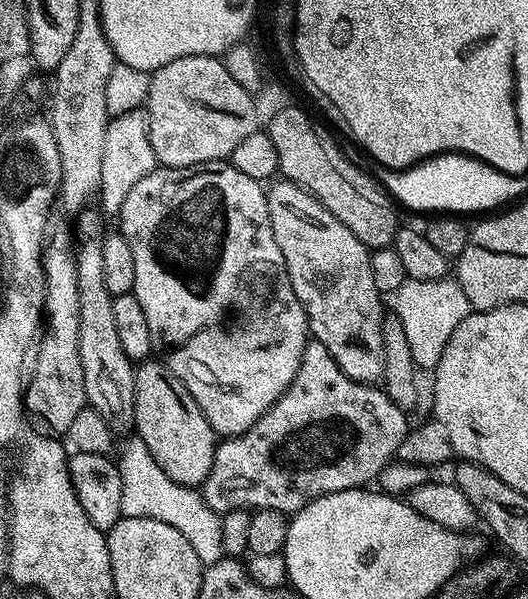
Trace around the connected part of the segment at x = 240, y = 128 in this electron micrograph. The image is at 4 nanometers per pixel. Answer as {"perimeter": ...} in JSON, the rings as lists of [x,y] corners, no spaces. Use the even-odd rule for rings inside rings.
{"perimeter":[[[184,56],[164,64],[164,68],[150,74],[150,91],[144,107],[150,119],[150,143],[162,166],[199,166],[202,162],[229,159],[230,154],[244,140],[259,129],[258,106],[250,94],[228,73],[225,61],[214,56]]]}

